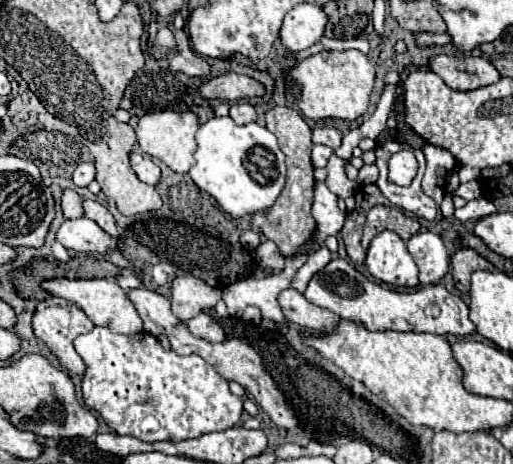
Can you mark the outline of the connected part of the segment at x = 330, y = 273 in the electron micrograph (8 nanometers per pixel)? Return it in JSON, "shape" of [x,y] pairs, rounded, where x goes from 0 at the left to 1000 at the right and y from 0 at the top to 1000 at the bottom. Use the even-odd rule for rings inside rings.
{"shape":[[[665,556],[645,560],[626,586],[618,586],[602,603],[591,638],[614,659],[637,664],[665,685],[680,685],[719,703],[719,711],[844,716],[879,724],[914,724],[926,716],[926,703],[914,690],[910,655],[895,638],[871,629],[864,612],[821,616],[809,629],[766,629],[735,608],[715,603],[676,560]]]}

